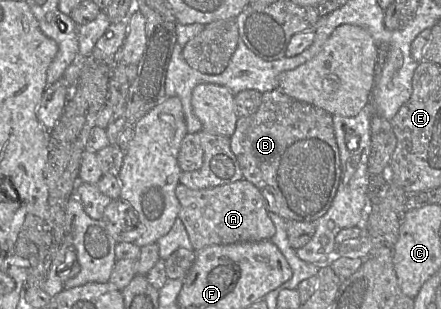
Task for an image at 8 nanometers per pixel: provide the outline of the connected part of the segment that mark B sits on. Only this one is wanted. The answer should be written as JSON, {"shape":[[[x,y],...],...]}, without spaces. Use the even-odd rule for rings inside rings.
{"shape":[[[279,88],[262,93],[258,110],[252,115],[238,118],[236,129],[230,137],[230,147],[239,163],[243,178],[251,182],[260,191],[268,212],[279,215],[285,221],[295,220],[315,223],[330,208],[341,180],[341,159],[334,133],[333,118],[327,111],[311,104],[301,102],[285,94]]]}

